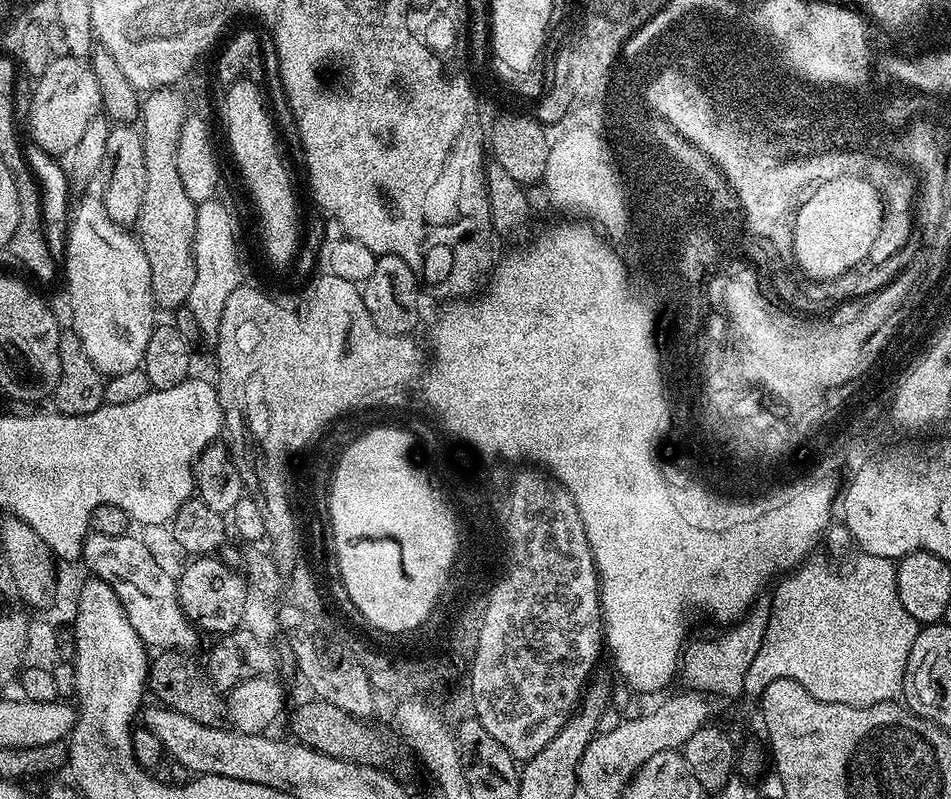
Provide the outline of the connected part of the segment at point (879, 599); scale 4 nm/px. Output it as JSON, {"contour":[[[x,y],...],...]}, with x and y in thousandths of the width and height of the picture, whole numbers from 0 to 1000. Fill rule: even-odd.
{"contour":[[[912,693],[901,697],[893,716],[871,716],[868,721],[864,707],[846,703],[828,717],[811,737],[809,778],[801,809],[784,841],[783,872],[798,874],[805,859],[818,851],[839,854],[839,859],[848,859],[848,864],[852,864],[852,869],[864,879],[881,879],[885,884],[903,886],[942,876],[950,867],[957,809],[961,809],[961,798],[965,798],[968,782],[957,768],[953,768],[944,748],[941,725],[934,723],[928,731],[925,726],[917,727],[913,717],[916,711],[922,711],[925,716],[934,711],[935,715],[936,702]]]}

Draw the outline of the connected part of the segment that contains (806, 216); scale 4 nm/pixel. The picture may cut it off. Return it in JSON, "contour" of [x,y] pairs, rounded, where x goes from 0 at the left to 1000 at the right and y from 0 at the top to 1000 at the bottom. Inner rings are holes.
{"contour":[[[895,218],[877,222],[838,263],[837,277],[833,282],[832,324],[846,340],[849,349],[878,352],[880,345],[895,342],[899,330],[910,329],[911,317],[923,297],[930,279],[930,255],[920,233],[907,219]]]}

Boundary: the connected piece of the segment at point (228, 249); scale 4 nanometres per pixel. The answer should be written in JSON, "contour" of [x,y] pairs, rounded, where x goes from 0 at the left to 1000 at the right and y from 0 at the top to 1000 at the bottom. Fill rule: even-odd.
{"contour":[[[230,249],[212,250],[206,258],[206,292],[204,293],[204,359],[200,363],[200,373],[196,384],[200,393],[208,403],[208,413],[211,422],[219,428],[226,427],[229,418],[229,408],[233,408],[233,388],[238,388],[238,378],[242,374],[242,368],[252,359],[254,347],[252,347],[252,320],[248,317],[248,290],[244,287],[244,270],[240,267],[240,260],[236,255],[230,255]]]}

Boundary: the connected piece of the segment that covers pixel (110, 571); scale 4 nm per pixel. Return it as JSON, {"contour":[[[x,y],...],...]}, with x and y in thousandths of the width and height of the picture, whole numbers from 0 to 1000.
{"contour":[[[94,668],[89,671],[88,678],[93,683],[93,701],[96,701],[98,711],[105,716],[109,725],[117,726],[122,733],[122,742],[137,773],[137,783],[145,788],[145,798],[160,814],[199,814],[206,806],[208,787],[205,781],[199,777],[193,767],[193,760],[189,757],[189,745],[185,737],[186,727],[183,721],[170,713],[166,703],[142,670],[131,668],[128,671],[107,671]]]}

